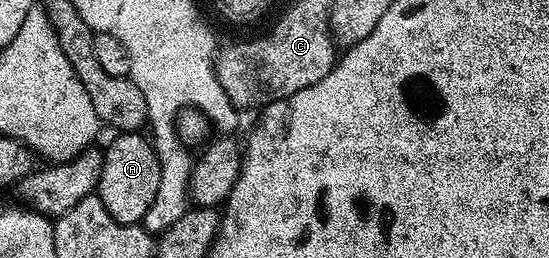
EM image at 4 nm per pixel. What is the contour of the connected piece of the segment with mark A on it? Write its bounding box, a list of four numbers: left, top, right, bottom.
[96,132,161,224]

